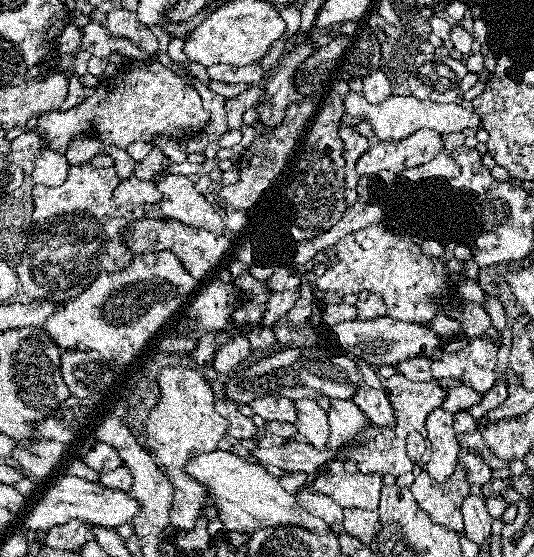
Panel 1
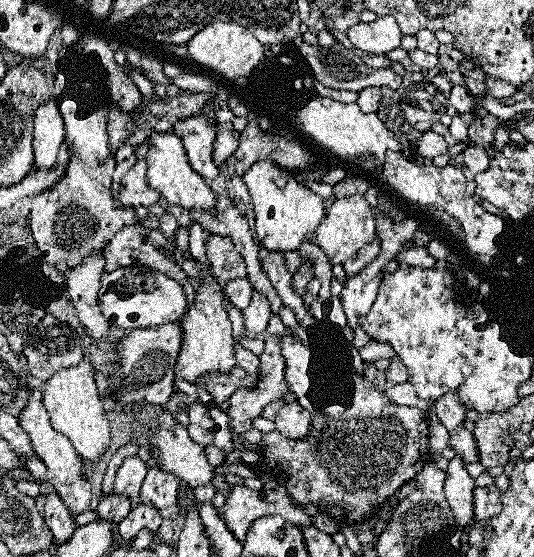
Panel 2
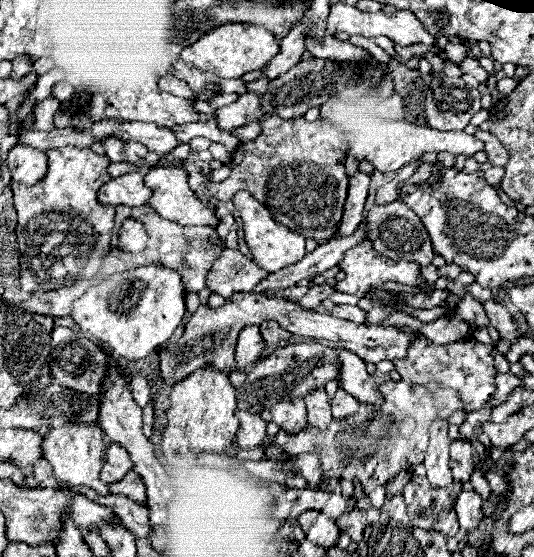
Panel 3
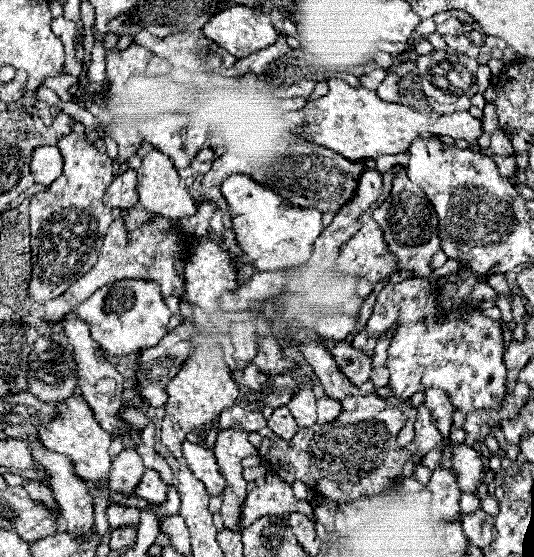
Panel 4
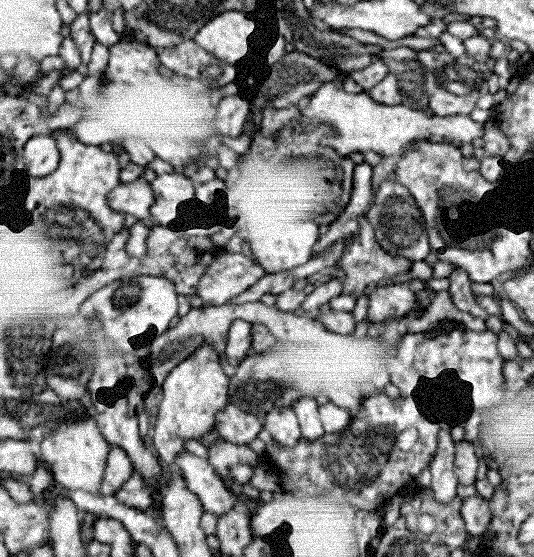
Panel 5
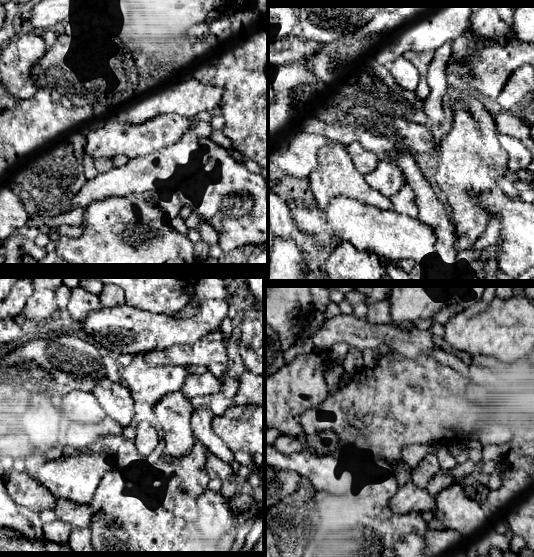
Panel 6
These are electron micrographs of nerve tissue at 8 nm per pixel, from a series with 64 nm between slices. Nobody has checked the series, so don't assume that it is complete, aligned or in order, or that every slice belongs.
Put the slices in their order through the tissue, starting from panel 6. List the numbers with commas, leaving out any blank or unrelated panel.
6, 1, 3, 5, 4, 2

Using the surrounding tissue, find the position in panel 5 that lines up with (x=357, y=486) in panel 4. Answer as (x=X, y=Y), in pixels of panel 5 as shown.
(x=369, y=496)

